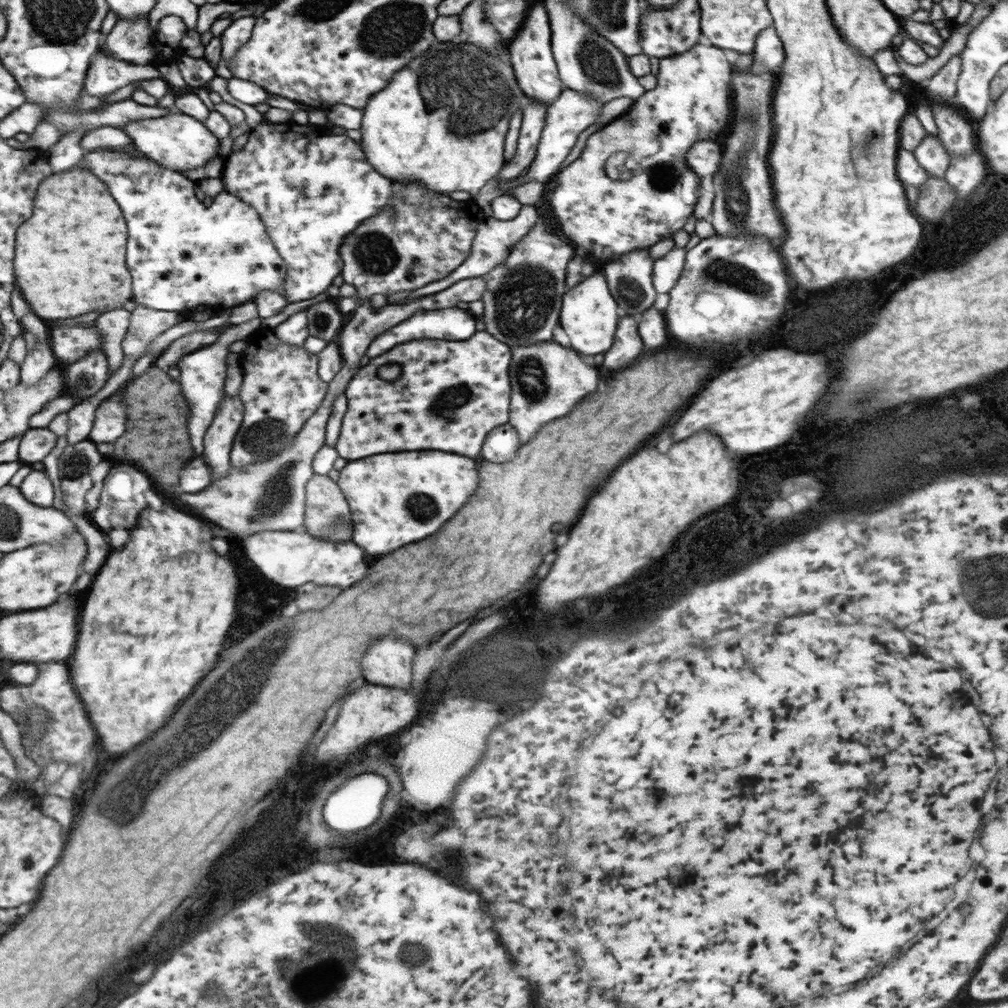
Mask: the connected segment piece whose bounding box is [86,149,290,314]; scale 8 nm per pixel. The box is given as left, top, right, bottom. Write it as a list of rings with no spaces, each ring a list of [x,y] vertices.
[[[98,150],[93,153],[88,153],[86,159],[90,161],[93,174],[98,174],[106,184],[110,184],[112,188],[112,194],[118,198],[126,214],[127,221],[130,228],[130,270],[133,271],[134,279],[134,300],[137,303],[146,304],[150,308],[156,310],[167,310],[174,312],[185,313],[190,309],[196,309],[198,306],[208,306],[217,310],[221,309],[233,309],[236,306],[242,306],[246,302],[256,301],[256,298],[260,296],[260,292],[264,290],[278,290],[278,292],[286,292],[286,280],[288,280],[288,270],[290,265],[288,261],[284,259],[284,255],[280,253],[277,244],[274,243],[273,236],[270,235],[268,225],[266,225],[265,219],[262,219],[260,211],[252,204],[244,201],[244,199],[228,192],[223,189],[218,195],[215,196],[212,204],[206,206],[204,201],[198,196],[196,182],[183,173],[168,169],[162,166],[154,159],[150,159],[147,156],[142,158],[136,158],[132,154],[126,152],[120,152],[118,150]]]

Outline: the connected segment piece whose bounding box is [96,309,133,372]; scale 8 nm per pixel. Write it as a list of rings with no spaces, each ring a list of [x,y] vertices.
[[[116,309],[100,315],[96,320],[100,333],[104,335],[104,350],[110,358],[111,370],[120,370],[126,355],[124,341],[132,326],[132,315],[125,309]]]

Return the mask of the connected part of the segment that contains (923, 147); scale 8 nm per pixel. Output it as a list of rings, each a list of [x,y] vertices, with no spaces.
[[[926,134],[924,140],[913,150],[913,154],[929,176],[945,178],[951,156],[943,148],[938,136]]]

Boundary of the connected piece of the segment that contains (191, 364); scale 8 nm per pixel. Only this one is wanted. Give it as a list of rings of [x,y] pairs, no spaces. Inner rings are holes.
[[[256,318],[256,322],[248,322],[244,326],[229,325],[223,330],[220,340],[216,341],[216,343],[186,355],[186,358],[182,358],[179,362],[178,367],[182,372],[180,381],[182,382],[183,390],[189,402],[192,402],[190,432],[192,434],[193,445],[199,456],[204,455],[204,451],[206,451],[206,435],[210,430],[210,426],[214,424],[218,412],[220,412],[220,404],[228,396],[226,393],[226,380],[228,380],[230,346],[234,342],[238,342],[238,340],[246,340],[260,326],[262,326],[262,322],[258,318]]]

